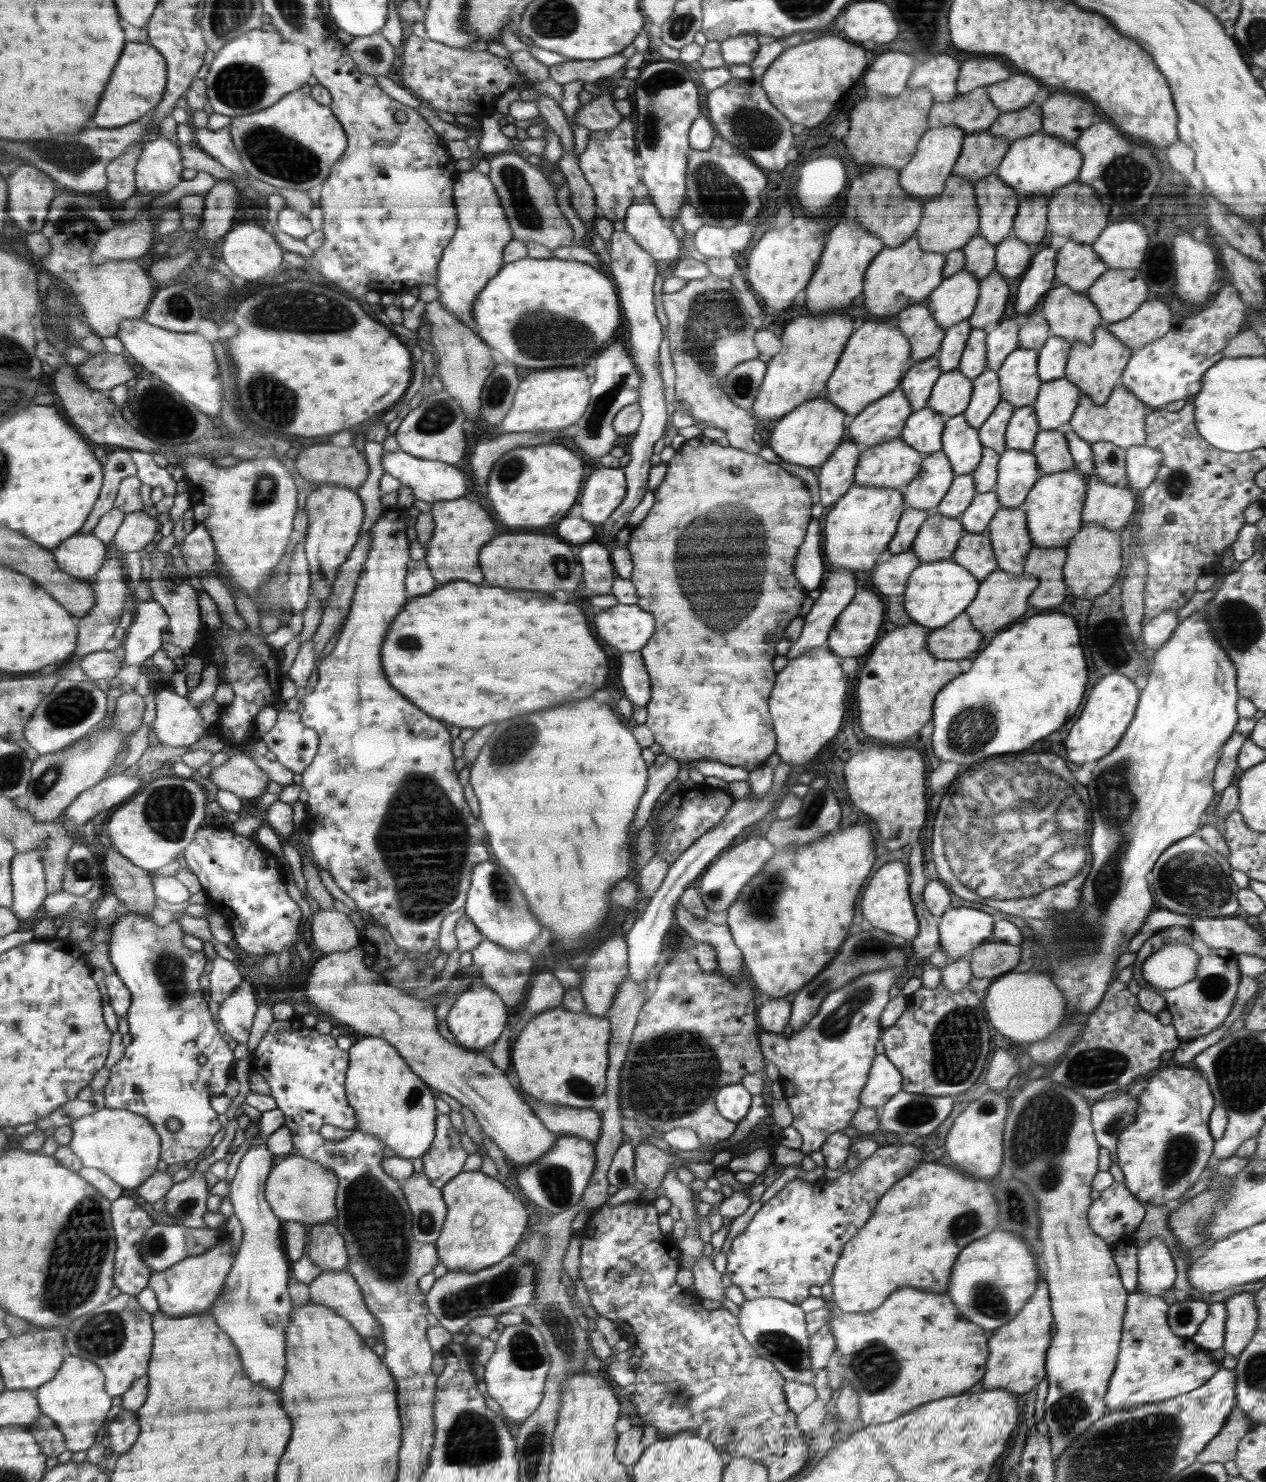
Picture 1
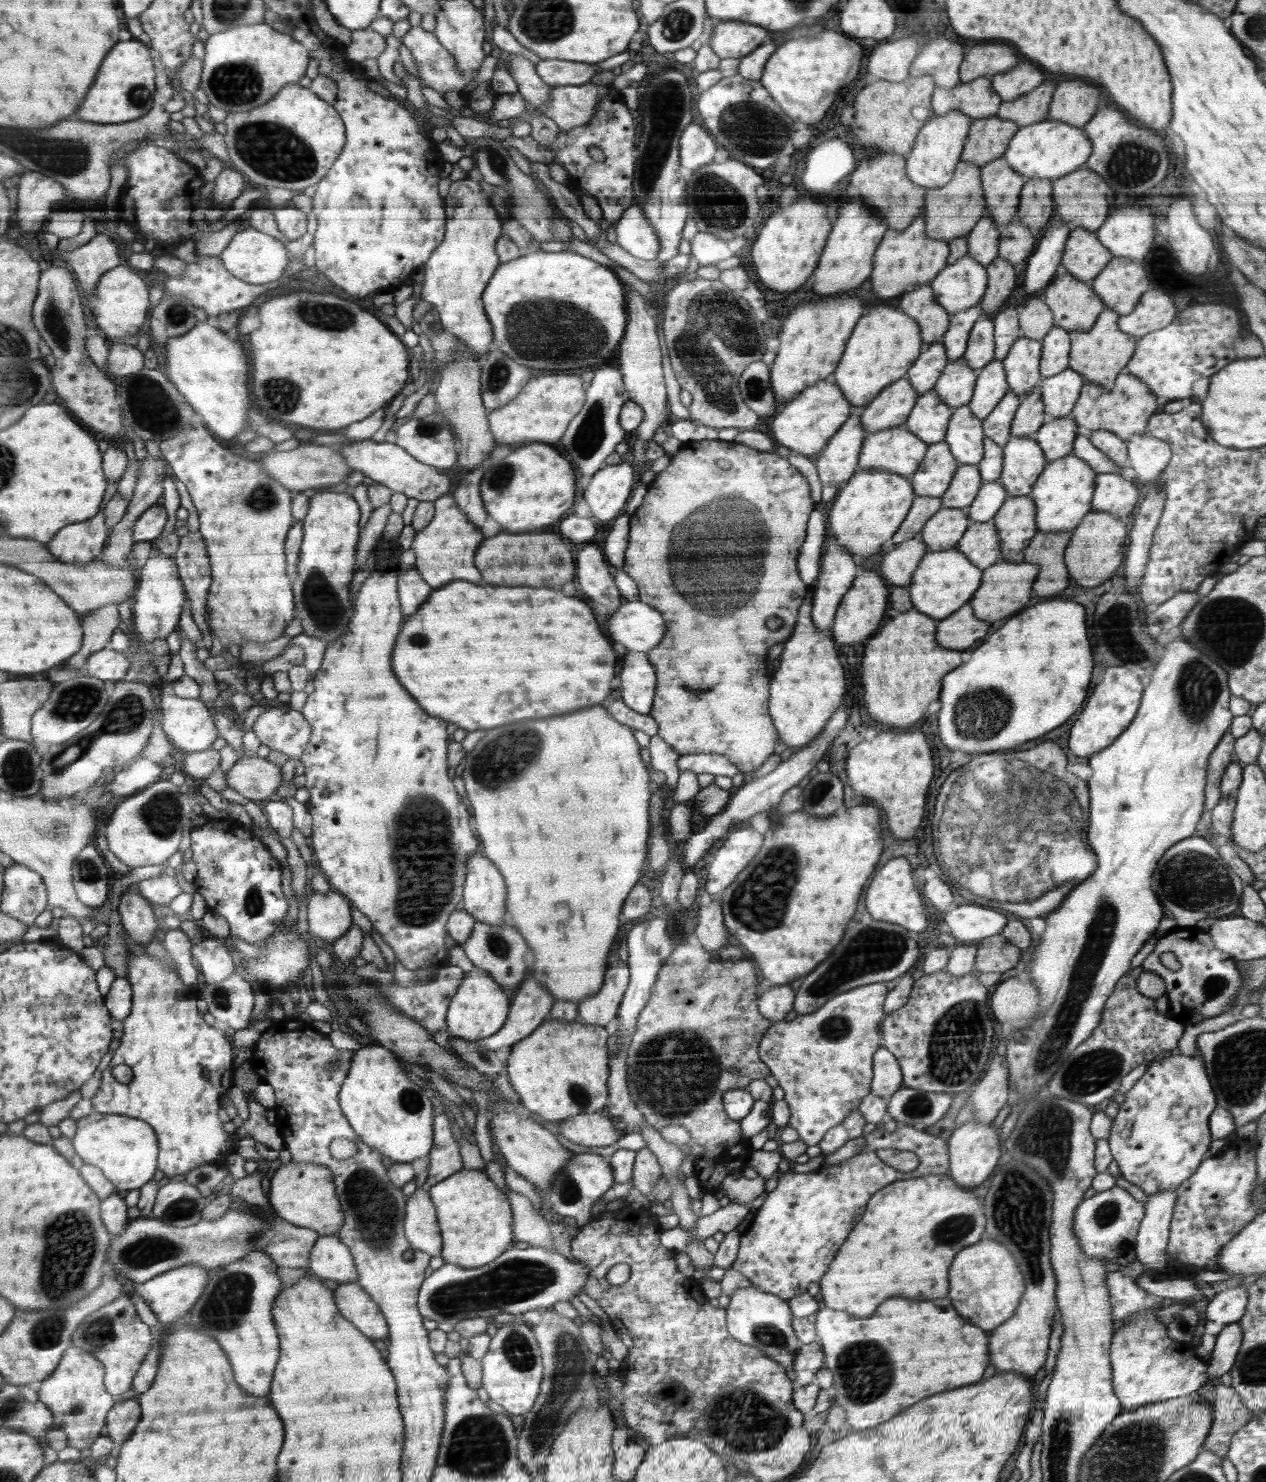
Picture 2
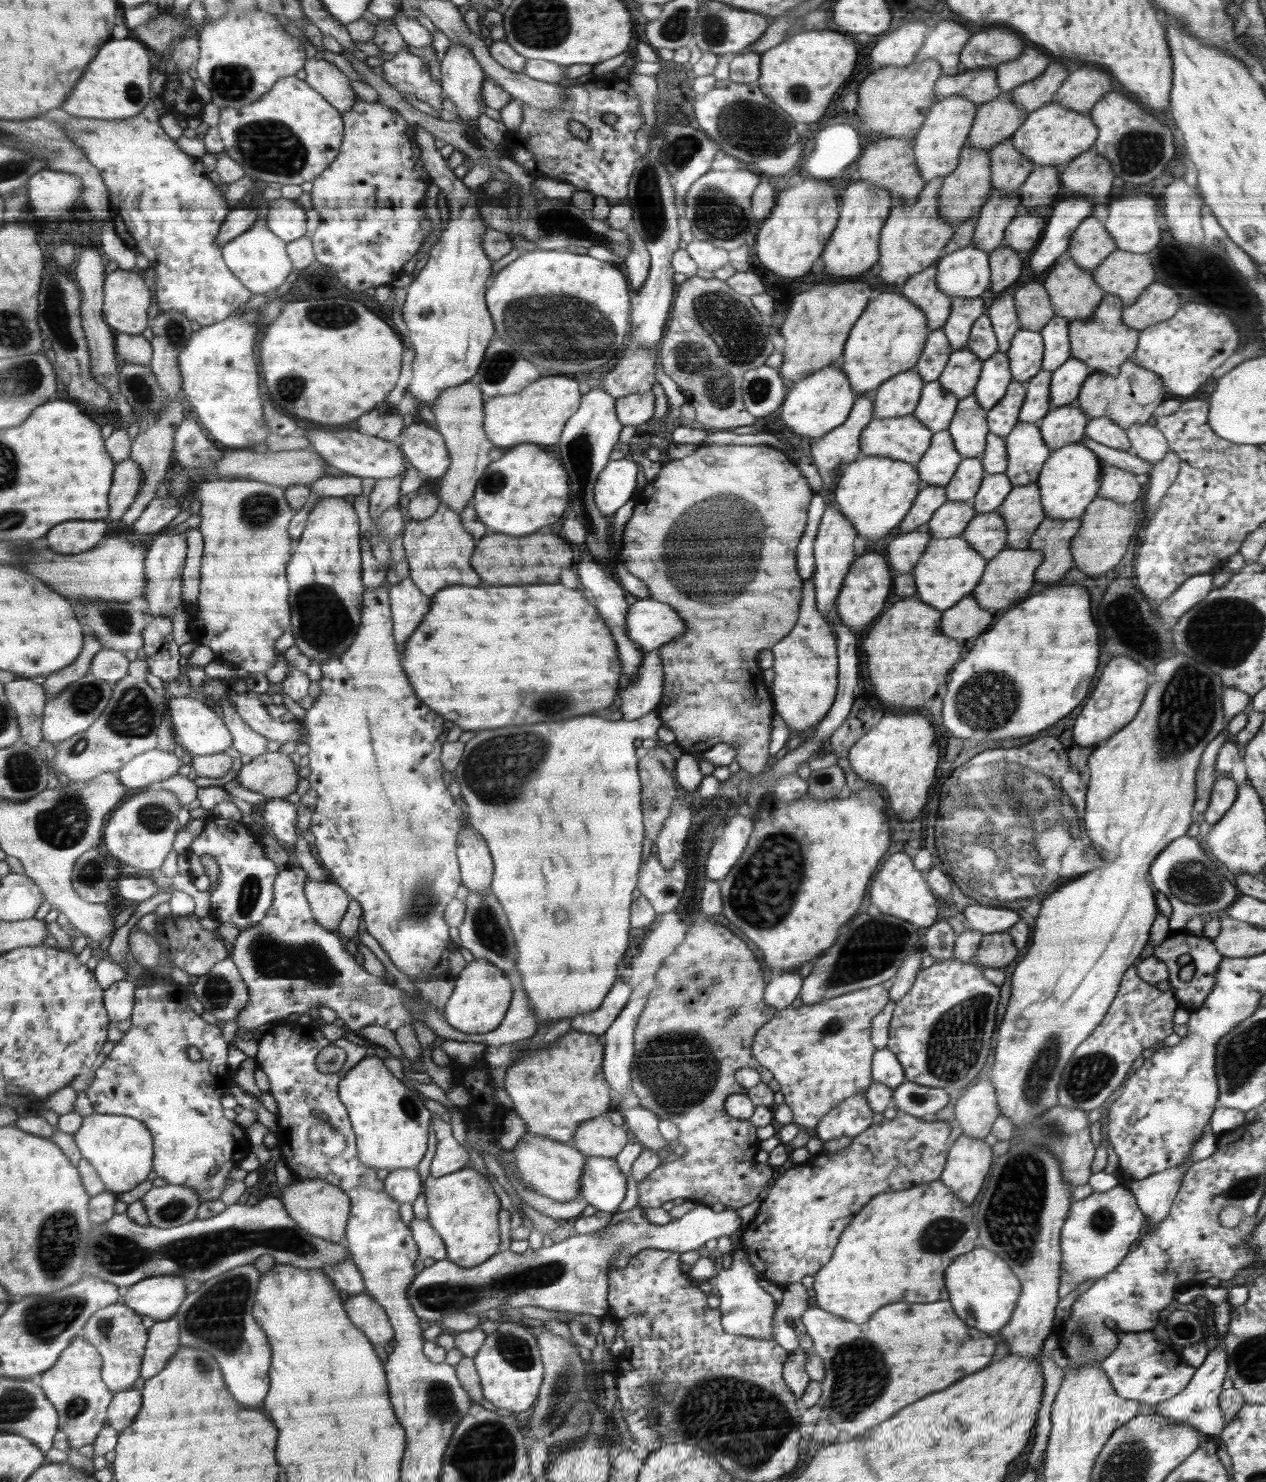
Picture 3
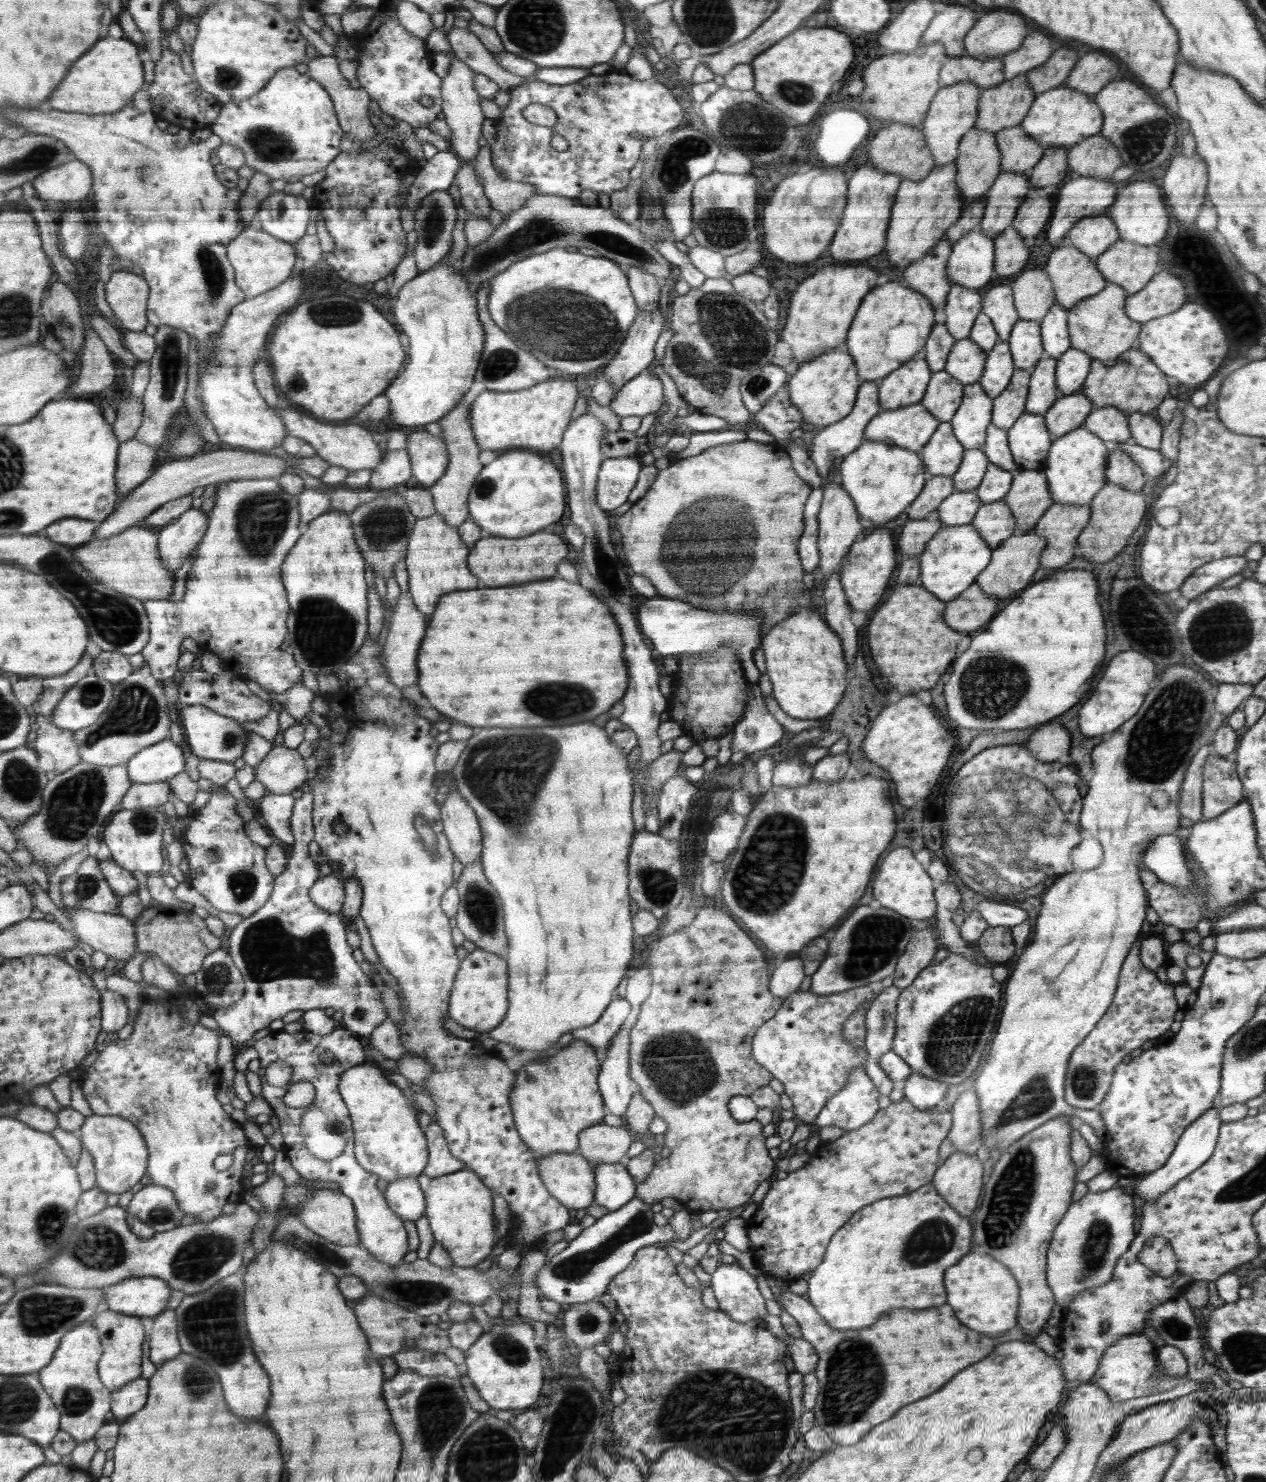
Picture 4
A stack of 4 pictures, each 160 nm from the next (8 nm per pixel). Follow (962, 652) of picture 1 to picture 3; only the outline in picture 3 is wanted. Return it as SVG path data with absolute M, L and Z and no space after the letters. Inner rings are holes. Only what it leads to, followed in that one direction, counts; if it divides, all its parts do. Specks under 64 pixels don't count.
M966 596L958 608L948 608L946 616L942 616L942 632L956 640L968 640L972 636L982 634L992 622L989 610L978 608L972 596Z

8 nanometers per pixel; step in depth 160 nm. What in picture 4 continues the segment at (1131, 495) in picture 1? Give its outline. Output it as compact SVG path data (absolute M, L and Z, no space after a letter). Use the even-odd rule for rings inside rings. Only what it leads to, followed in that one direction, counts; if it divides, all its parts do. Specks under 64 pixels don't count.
M1115 447L1108 455L1105 475L1107 483L1117 484L1132 492L1138 492L1147 484L1143 470L1132 457Z

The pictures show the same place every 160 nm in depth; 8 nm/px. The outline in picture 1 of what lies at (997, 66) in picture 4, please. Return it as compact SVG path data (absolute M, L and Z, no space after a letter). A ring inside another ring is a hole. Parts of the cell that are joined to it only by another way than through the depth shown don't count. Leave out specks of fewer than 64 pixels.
M986 86L975 88L969 94L960 94L950 103L934 103L929 112L929 128L955 124L966 134L989 130L1001 112L992 104Z

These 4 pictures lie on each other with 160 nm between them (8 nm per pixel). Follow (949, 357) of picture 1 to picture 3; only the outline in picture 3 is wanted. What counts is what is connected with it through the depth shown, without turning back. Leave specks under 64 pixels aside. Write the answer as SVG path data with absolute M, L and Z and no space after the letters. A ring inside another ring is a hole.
M956 297L952 300L952 312L946 320L946 325L941 329L948 337L950 345L953 346L953 351L958 351L966 347L974 322L986 314L986 309L980 297L976 299Z

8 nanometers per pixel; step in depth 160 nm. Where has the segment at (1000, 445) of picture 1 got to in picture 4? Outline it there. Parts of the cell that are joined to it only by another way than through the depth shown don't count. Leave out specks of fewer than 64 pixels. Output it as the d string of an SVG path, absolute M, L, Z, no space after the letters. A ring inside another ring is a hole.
M1016 368L1012 378L1010 379L1010 384L1008 384L1008 386L1004 389L1004 392L999 394L996 398L993 398L992 424L996 427L1008 431L1016 423L1019 416L1025 413L1030 377L1031 370Z

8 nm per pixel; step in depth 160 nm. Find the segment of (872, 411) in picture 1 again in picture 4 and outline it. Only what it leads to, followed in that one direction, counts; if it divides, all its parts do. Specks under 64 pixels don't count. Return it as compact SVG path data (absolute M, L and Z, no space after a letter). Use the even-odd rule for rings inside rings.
M916 358L879 380L881 410L896 410L921 402L933 373L924 358Z

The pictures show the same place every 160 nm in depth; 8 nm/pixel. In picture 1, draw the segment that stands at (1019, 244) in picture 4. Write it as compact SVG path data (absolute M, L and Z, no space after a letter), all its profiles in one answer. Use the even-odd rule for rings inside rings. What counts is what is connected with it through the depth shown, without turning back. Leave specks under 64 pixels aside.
M999 272L985 276L981 281L981 298L968 319L971 328L986 328L992 322L998 322L1006 310L1008 294L1008 284Z

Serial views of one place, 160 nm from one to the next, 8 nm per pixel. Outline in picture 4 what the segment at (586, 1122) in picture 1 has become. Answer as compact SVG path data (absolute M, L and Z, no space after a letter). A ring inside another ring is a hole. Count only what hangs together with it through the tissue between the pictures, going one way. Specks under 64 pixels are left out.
M597 1124L582 1132L582 1148L578 1152L596 1164L620 1162L628 1154L628 1142L632 1144L632 1136L624 1126Z

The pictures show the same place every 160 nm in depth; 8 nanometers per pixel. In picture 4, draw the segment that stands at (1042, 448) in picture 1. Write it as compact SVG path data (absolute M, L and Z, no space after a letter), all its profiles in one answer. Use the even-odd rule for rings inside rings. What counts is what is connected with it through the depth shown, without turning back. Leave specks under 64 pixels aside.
M1079 390L1058 398L1057 402L1044 414L1046 427L1052 440L1083 427L1095 406L1093 401Z

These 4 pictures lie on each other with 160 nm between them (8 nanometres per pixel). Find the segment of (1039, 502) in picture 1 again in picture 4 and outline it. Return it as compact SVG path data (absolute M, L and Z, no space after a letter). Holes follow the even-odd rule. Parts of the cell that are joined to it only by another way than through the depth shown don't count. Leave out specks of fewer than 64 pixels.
M1084 426L1052 440L1045 473L1048 477L1049 491L1052 493L1053 502L1079 504L1080 506L1092 503L1098 491L1107 484L1105 472L1109 453L1109 444L1101 437L1090 433L1090 430Z

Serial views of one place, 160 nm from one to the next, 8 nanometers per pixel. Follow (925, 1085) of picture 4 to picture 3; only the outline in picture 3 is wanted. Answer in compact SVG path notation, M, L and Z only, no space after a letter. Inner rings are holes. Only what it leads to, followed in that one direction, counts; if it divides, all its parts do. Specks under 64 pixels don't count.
M905 1080L893 1089L892 1103L898 1111L929 1119L949 1103L948 1098L949 1094L941 1088L930 1088Z

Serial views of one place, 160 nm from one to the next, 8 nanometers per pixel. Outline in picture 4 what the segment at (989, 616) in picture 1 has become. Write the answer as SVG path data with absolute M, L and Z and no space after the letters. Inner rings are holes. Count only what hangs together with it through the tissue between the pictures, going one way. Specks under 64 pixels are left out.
M1034 532L1016 533L1009 539L1006 539L1001 546L993 549L992 562L989 563L986 572L982 572L982 588L986 588L986 594L993 594L997 598L1014 598L1018 596L1020 590L1025 590L1026 586L1032 582L1034 570L1038 570L1038 560L1041 560L1040 554L1043 554L1046 548L1046 540L1041 536L1036 536Z

